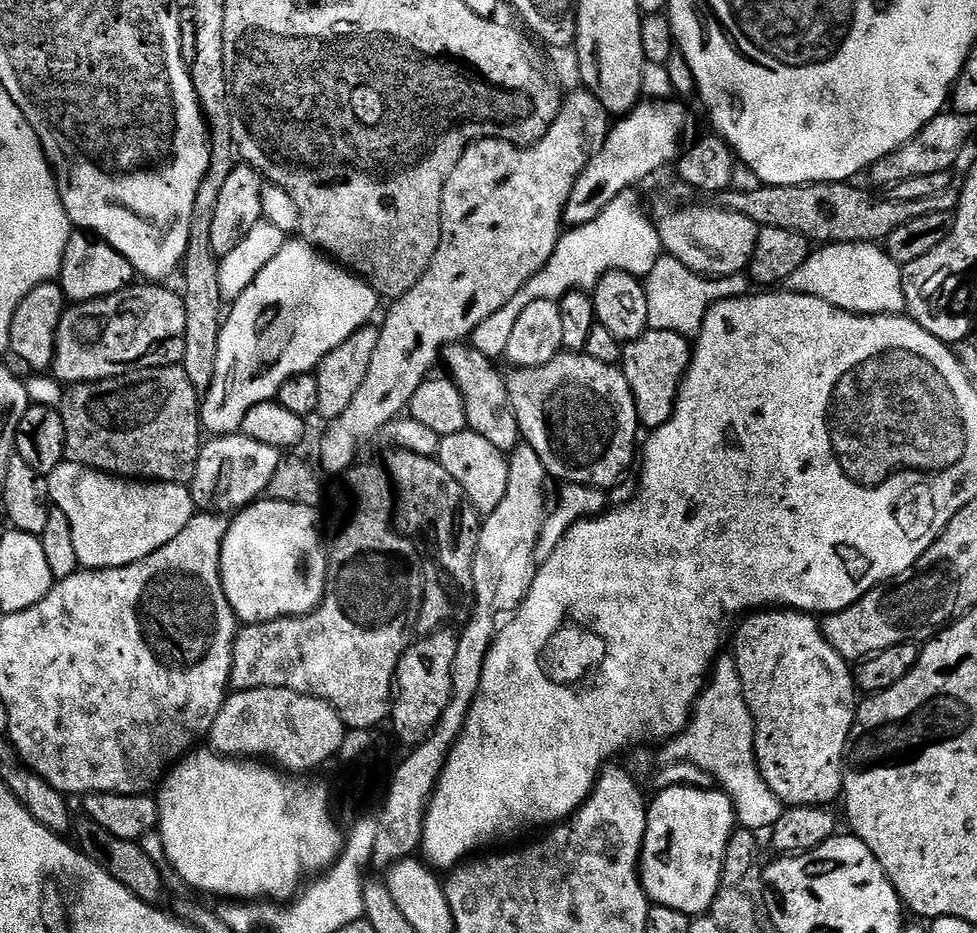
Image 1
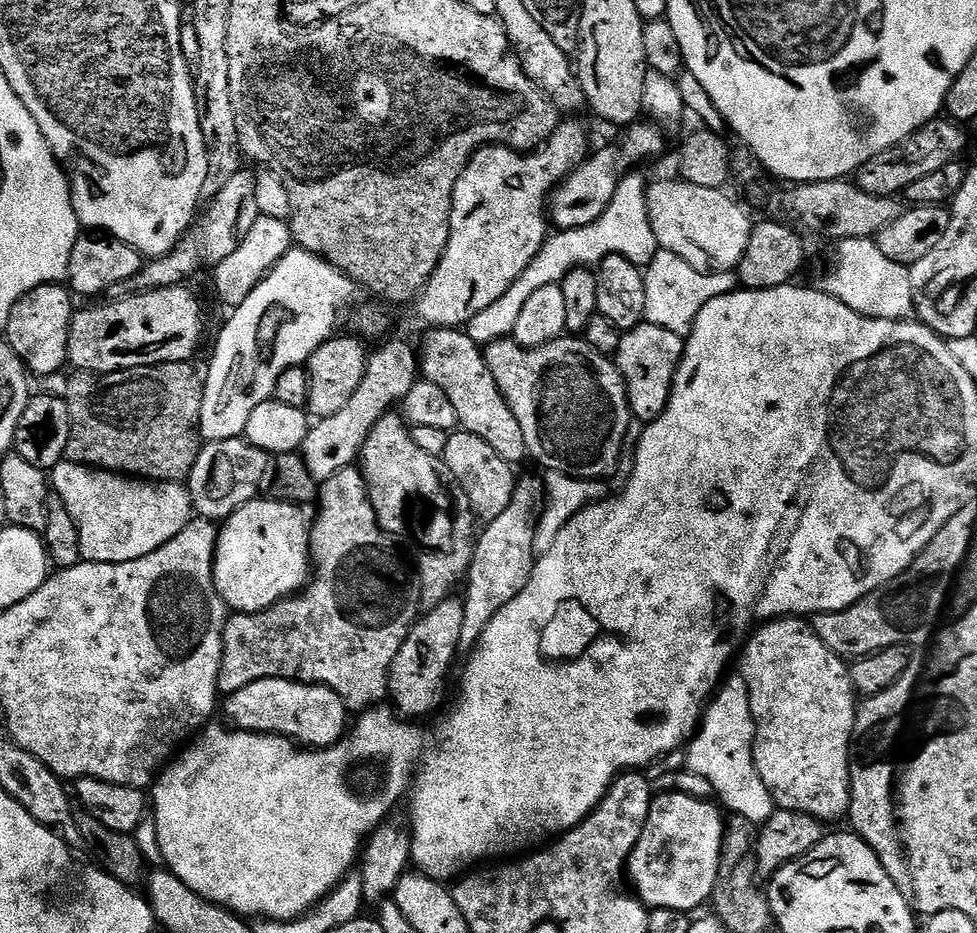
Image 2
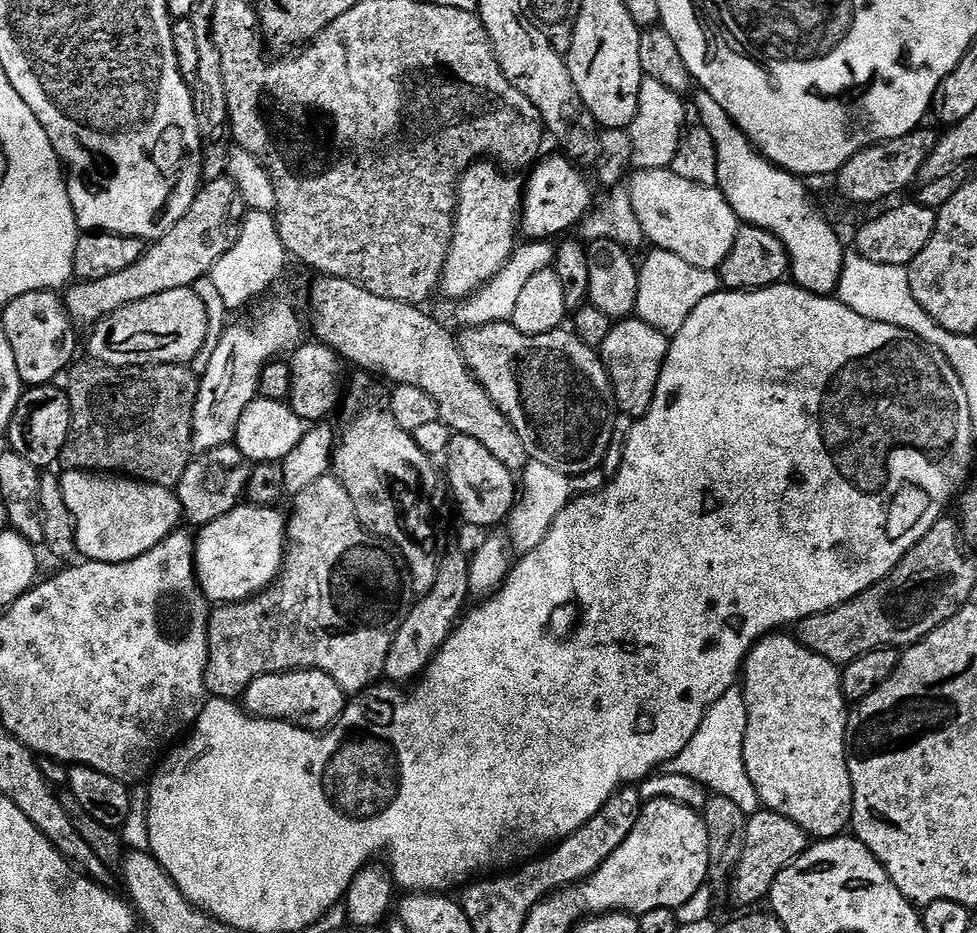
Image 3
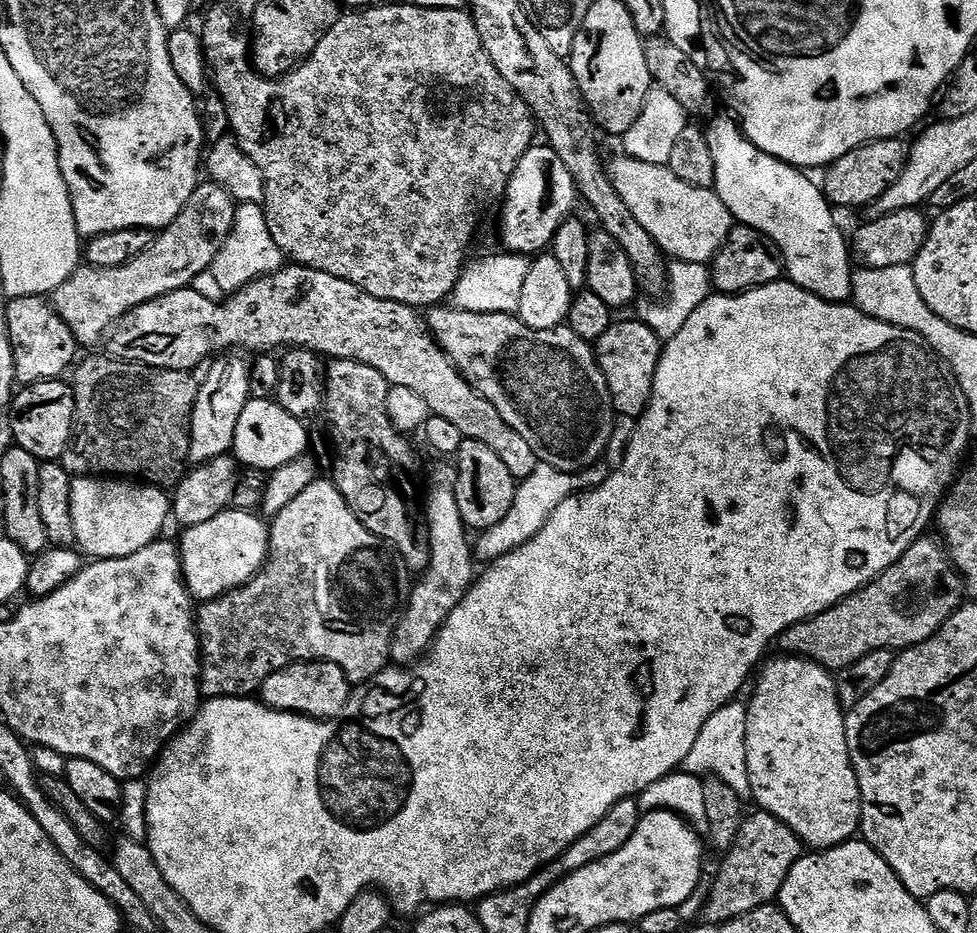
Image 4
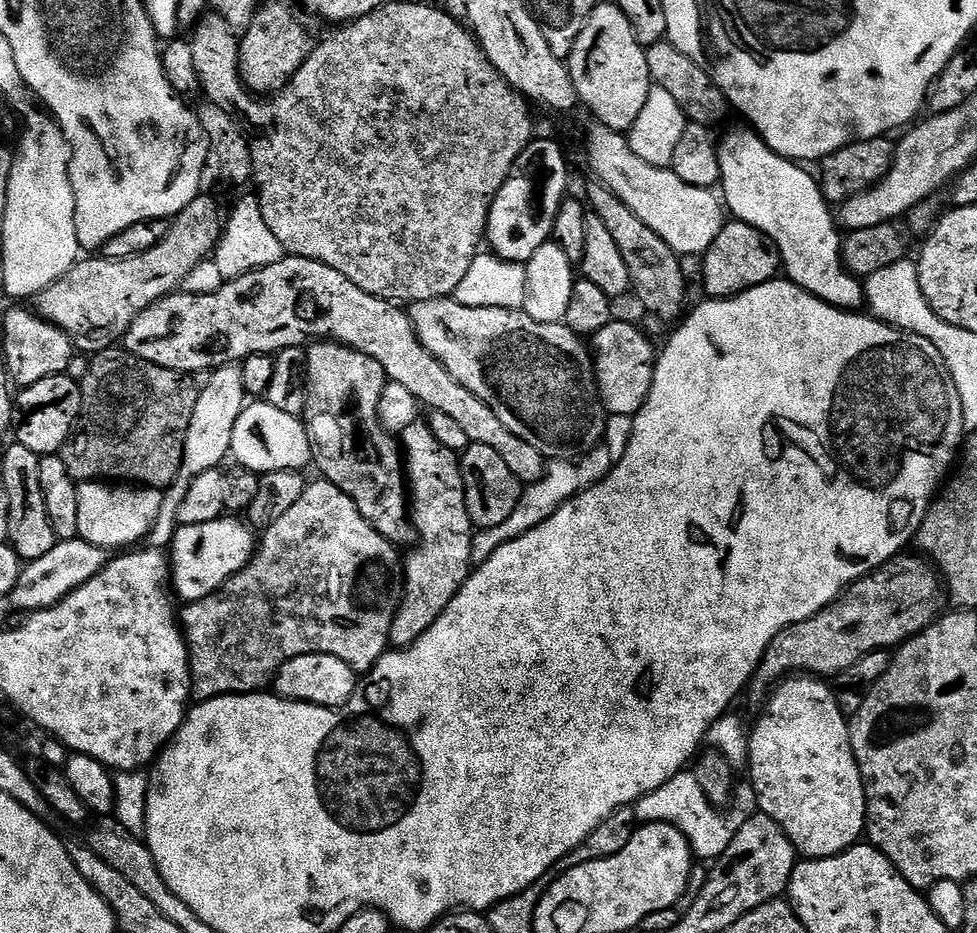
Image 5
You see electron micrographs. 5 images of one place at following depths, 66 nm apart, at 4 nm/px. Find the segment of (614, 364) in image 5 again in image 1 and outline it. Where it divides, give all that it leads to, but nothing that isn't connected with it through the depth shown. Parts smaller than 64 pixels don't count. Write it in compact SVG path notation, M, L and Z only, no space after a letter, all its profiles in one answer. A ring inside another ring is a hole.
M651 329L643 332L637 340L624 344L622 371L634 394L634 406L645 429L655 430L664 425L676 409L680 398L680 383L692 364L693 345L689 337L670 330Z

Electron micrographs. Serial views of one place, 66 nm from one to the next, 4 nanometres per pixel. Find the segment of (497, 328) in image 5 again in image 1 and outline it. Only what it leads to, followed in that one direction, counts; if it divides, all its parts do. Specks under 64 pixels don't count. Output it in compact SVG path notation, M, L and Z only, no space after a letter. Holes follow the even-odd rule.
M560 351L553 360L539 366L516 366L507 373L508 393L518 418L523 441L538 450L551 477L567 484L611 490L625 479L632 459L638 456L636 435L642 432L630 382L617 365L598 362L584 352Z

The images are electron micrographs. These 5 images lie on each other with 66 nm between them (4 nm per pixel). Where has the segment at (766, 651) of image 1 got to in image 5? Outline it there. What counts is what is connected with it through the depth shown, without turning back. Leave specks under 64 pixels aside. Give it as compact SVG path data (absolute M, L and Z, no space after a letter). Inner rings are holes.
M796 674L791 678L781 680L779 684L775 685L771 695L767 697L767 700L769 699L768 709L761 714L760 721L756 724L756 729L754 727L751 729L748 738L748 763L746 771L752 775L748 776L757 794L759 811L763 815L774 818L774 822L778 822L778 826L782 826L782 830L788 835L792 845L796 847L797 853L809 860L825 860L828 856L836 856L839 852L844 852L848 848L851 848L853 844L857 843L865 835L868 822L868 799L864 793L864 779L860 773L860 767L854 758L850 720L847 715L844 717L844 712L840 709L840 704L836 701L835 694L824 684L827 683L823 679L813 678L808 674Z

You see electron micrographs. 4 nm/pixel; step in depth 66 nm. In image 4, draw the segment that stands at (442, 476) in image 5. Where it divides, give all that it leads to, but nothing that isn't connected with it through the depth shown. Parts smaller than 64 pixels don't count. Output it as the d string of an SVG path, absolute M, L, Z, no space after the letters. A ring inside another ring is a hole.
M451 479L438 481L428 492L426 544L432 547L432 561L429 562L424 577L415 581L408 609L404 611L404 617L398 622L392 635L390 660L396 666L415 664L432 647L432 641L436 639L440 627L474 583L474 548L470 543L469 529L464 526L462 510L458 510L456 486Z

